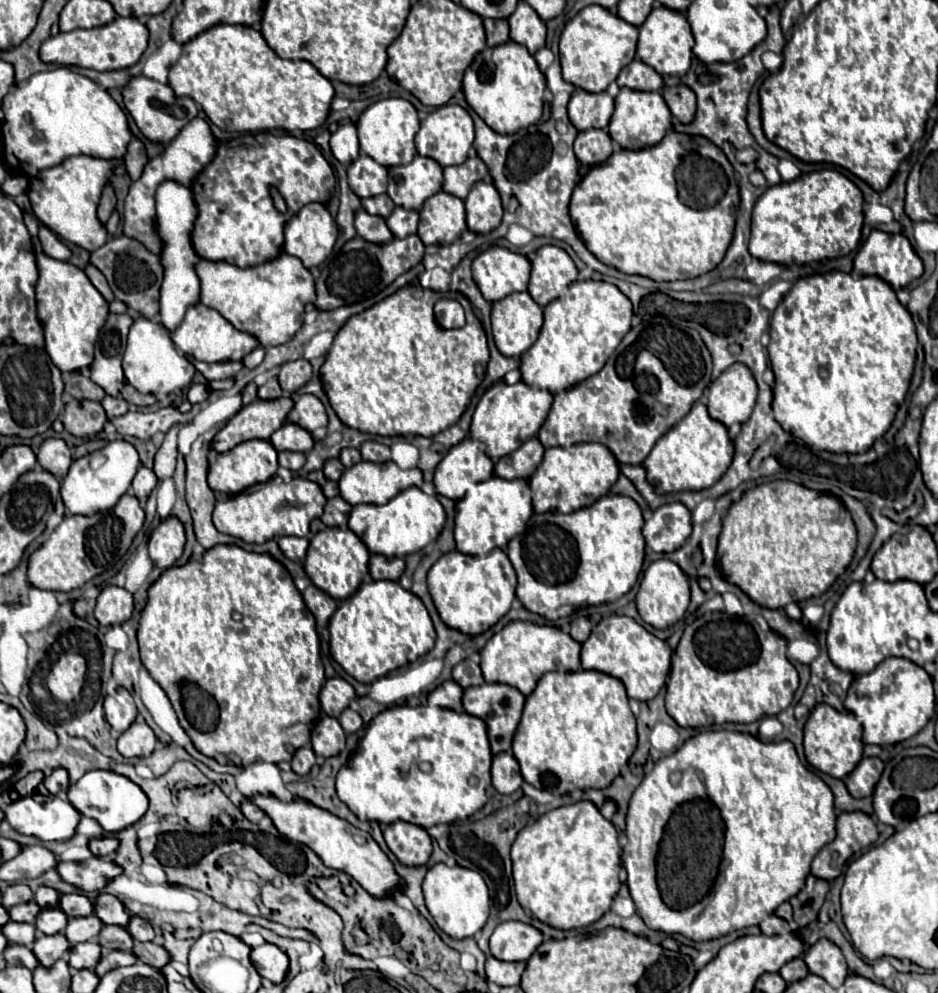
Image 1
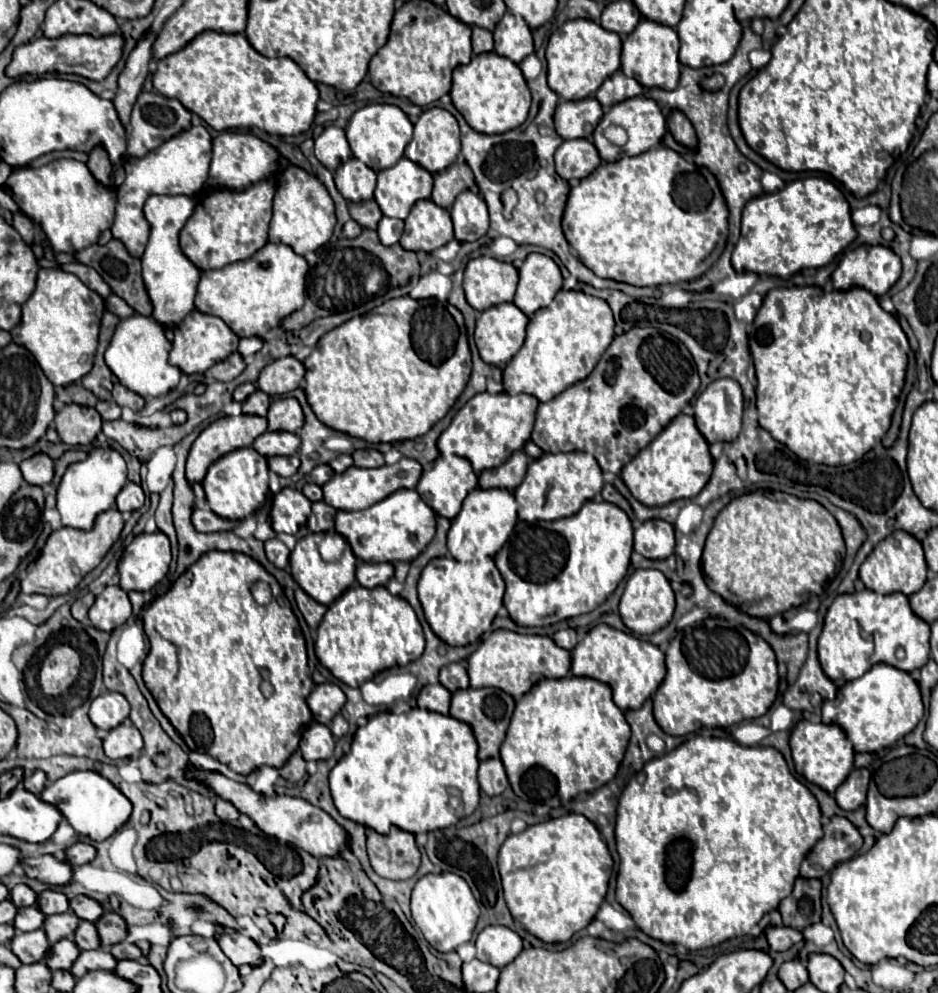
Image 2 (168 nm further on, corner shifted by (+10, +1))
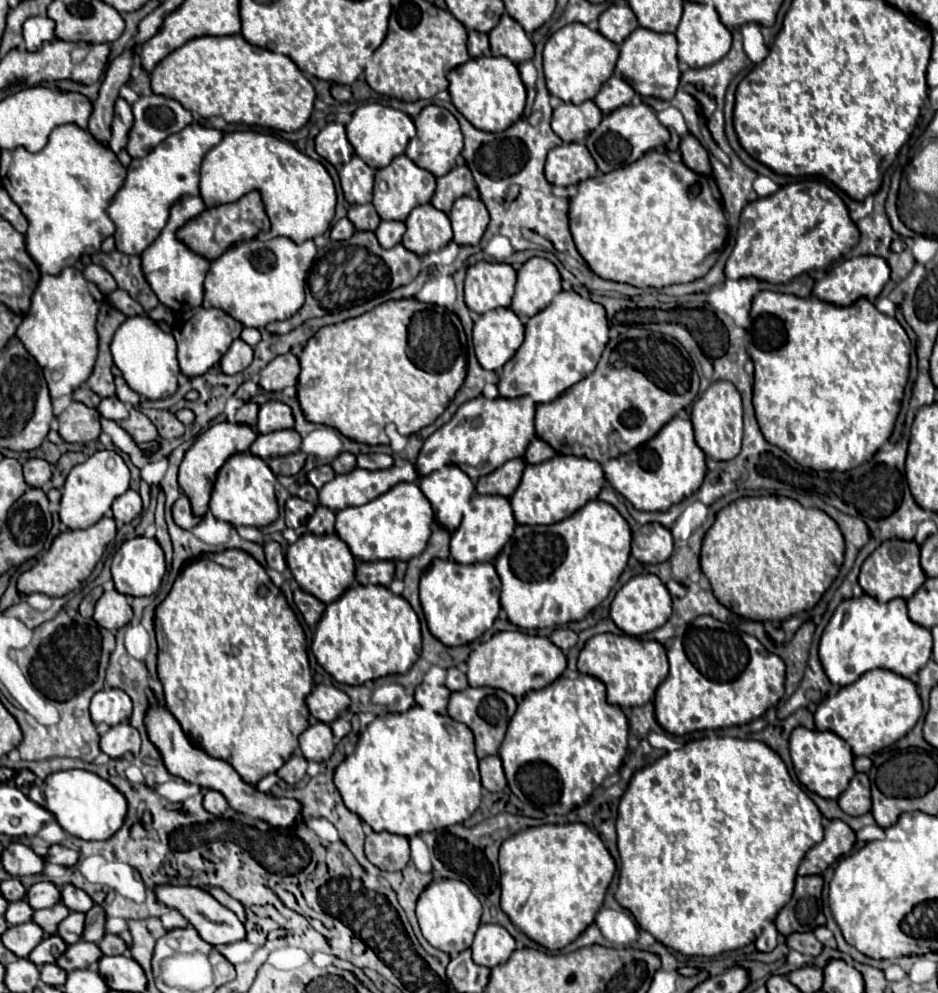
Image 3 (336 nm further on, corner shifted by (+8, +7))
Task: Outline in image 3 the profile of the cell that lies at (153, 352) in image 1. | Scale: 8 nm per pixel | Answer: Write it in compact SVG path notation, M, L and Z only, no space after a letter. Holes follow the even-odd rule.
M137 315L129 317L115 333L111 343L111 353L117 369L121 371L127 385L145 399L165 399L177 391L177 347L171 333L165 333L151 317Z

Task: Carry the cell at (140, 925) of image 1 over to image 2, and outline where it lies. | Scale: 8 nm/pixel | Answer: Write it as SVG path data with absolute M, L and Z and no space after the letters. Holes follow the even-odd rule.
M105 911L101 915L101 919L95 923L95 927L99 931L103 947L117 945L117 943L125 941L125 937L127 937L127 923L125 923L125 919L121 915L117 915L117 913L111 913L111 911Z

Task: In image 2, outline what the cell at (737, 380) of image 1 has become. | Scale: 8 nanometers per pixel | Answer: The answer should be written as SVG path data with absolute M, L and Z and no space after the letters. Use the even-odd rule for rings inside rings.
M715 379L695 401L695 423L709 441L733 441L741 431L743 391L735 379Z

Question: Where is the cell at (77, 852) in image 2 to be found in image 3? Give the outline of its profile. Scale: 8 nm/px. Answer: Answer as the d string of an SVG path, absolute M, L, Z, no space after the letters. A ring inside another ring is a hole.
M51 845L47 855L45 855L45 861L65 865L65 867L73 867L79 861L79 853L73 849L67 849L63 845Z

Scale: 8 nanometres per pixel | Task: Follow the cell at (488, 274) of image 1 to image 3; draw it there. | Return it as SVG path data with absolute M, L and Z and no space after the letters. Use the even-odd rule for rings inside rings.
M479 261L467 269L465 303L475 313L509 307L515 287L515 269L507 263Z

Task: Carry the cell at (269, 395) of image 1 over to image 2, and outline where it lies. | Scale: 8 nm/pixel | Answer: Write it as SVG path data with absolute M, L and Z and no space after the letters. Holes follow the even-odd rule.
M257 389L253 395L249 395L247 401L243 403L243 413L253 413L253 415L265 417L267 409L269 409L269 395L263 393L261 389Z

